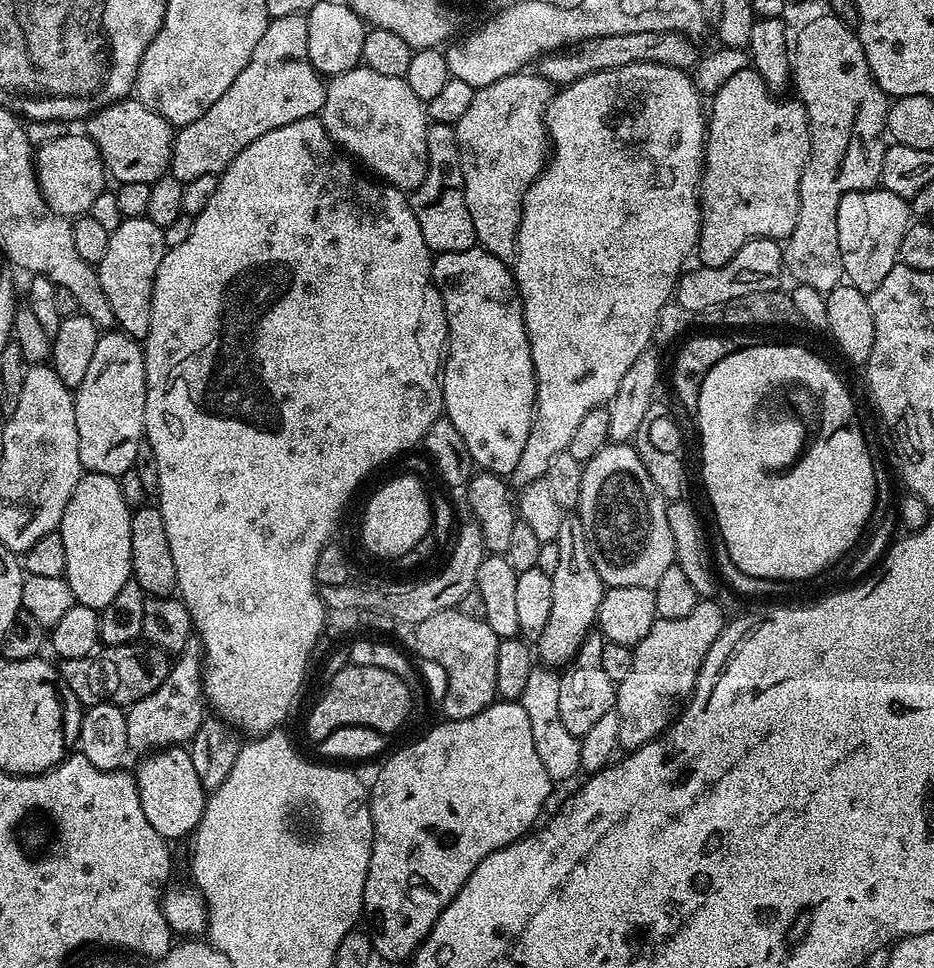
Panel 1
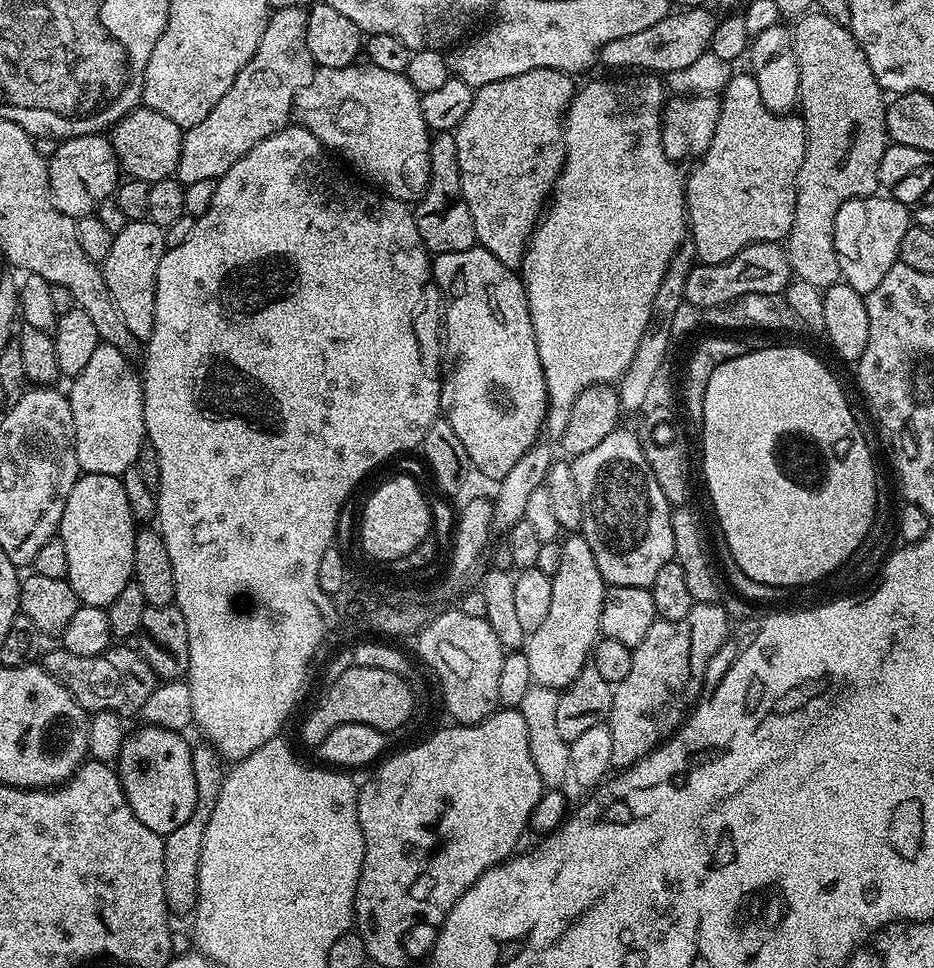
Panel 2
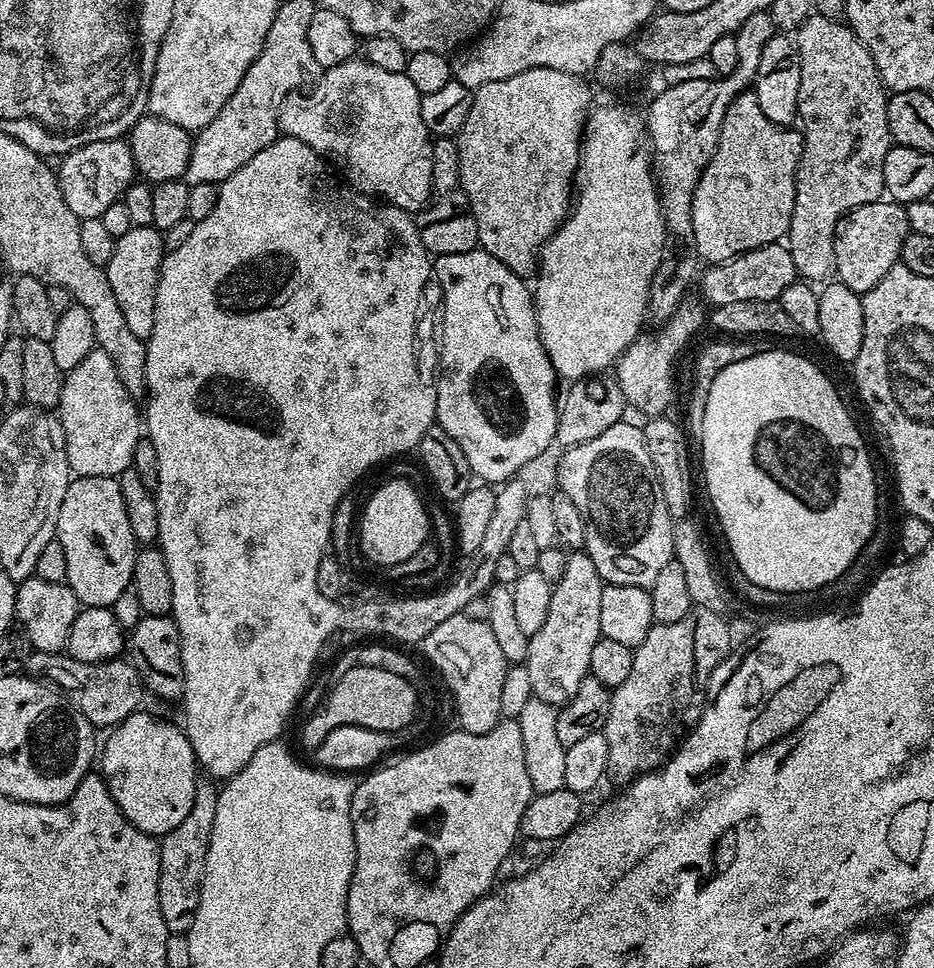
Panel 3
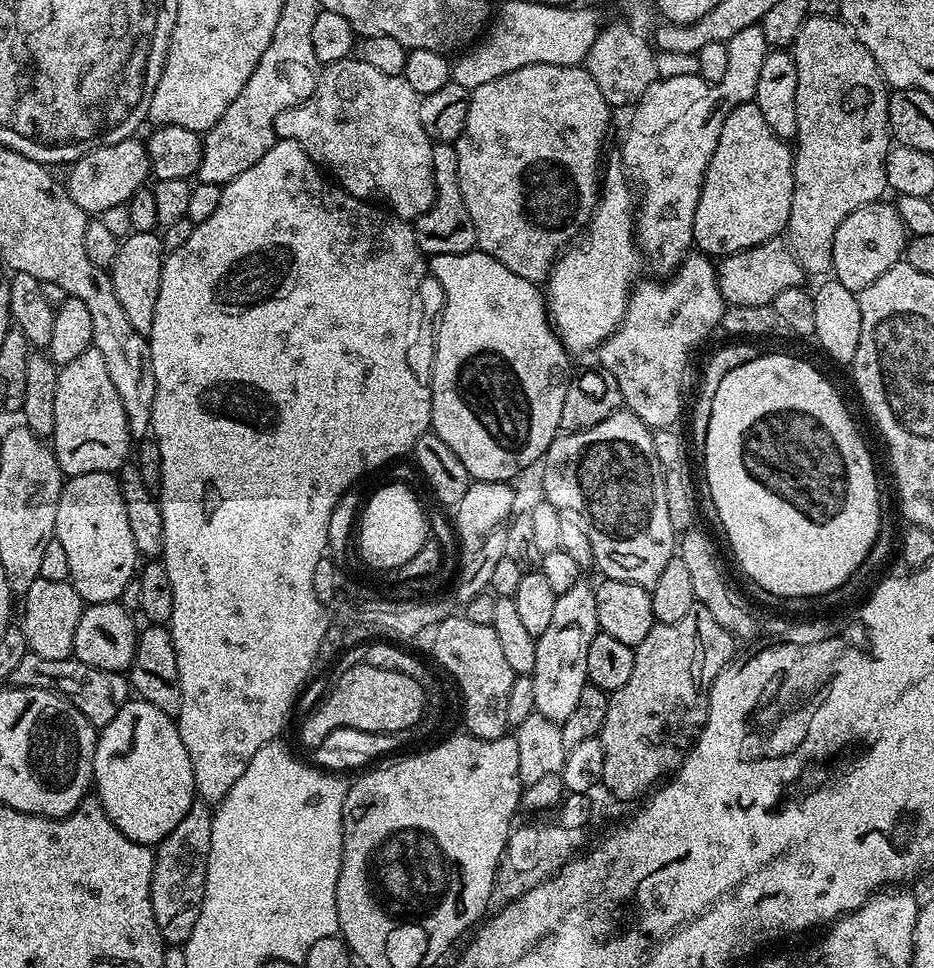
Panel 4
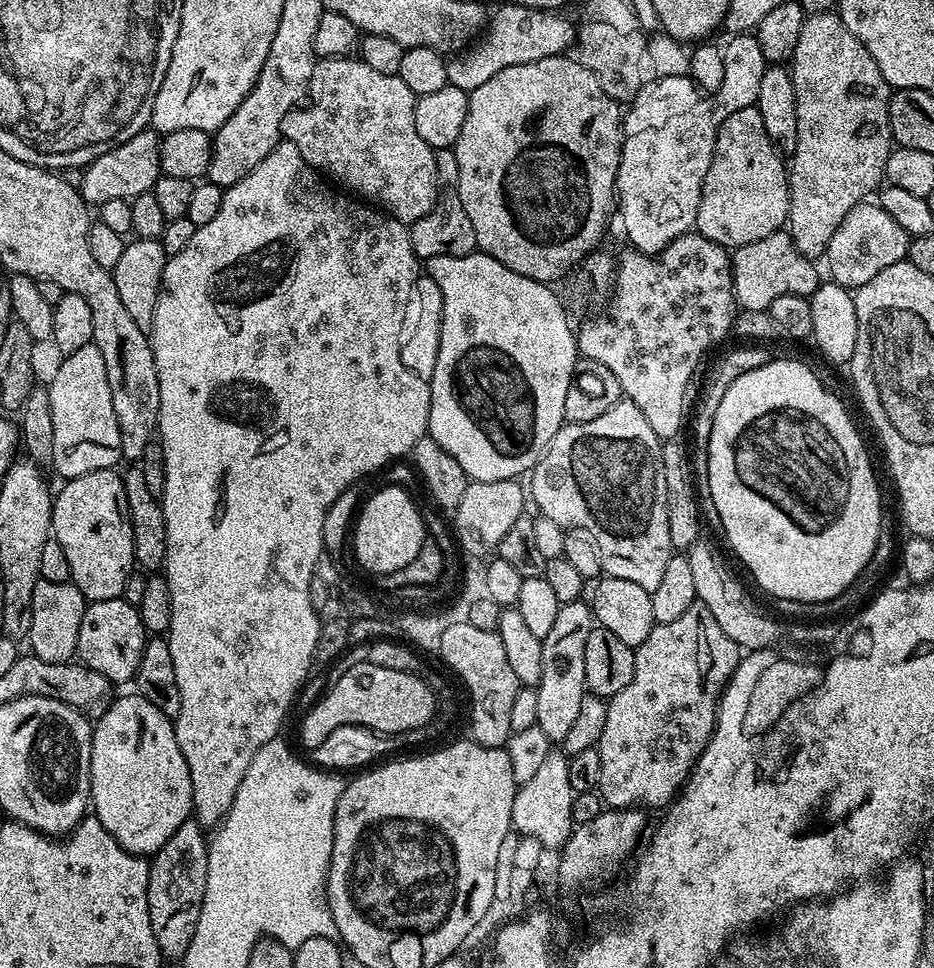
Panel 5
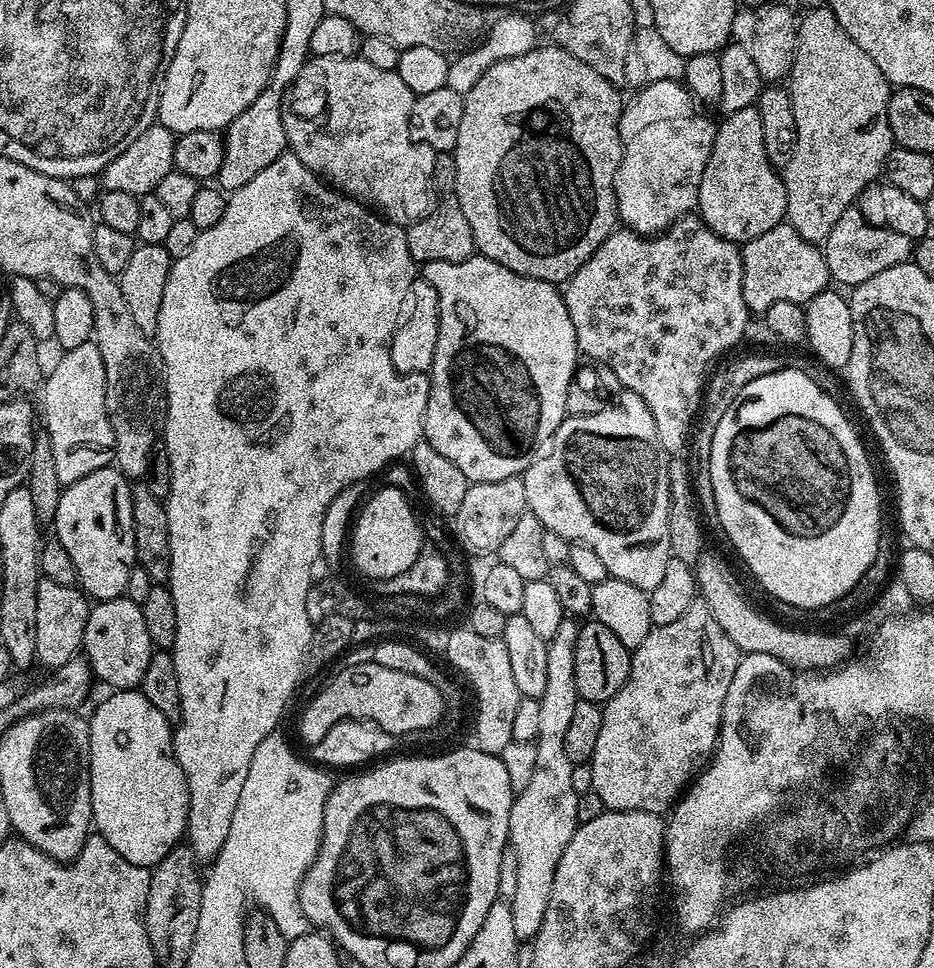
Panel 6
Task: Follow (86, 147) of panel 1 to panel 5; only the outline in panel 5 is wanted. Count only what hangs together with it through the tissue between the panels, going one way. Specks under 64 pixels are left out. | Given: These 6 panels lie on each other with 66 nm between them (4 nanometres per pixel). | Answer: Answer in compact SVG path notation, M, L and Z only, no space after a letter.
M145 130L134 134L130 142L122 142L122 146L114 146L106 154L102 154L94 162L83 169L84 177L78 180L80 197L90 206L99 206L115 200L132 201L138 194L151 192L160 171L161 137L155 131Z

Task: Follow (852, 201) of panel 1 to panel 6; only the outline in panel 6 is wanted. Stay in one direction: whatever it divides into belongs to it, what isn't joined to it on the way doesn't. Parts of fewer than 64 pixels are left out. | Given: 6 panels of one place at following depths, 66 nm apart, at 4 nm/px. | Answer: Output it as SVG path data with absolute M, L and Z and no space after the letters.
M856 206L844 211L842 218L834 222L834 230L830 230L828 237L822 241L829 277L835 283L837 280L847 286L866 282L866 278L874 278L874 274L882 274L882 270L890 270L890 266L909 263L913 247L913 240L906 238L906 234L897 234L894 230L866 222Z

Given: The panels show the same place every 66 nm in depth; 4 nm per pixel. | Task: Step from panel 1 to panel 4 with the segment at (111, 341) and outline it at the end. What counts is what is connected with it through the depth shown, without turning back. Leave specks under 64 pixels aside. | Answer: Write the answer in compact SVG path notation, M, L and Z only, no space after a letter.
M96 348L86 349L82 354L78 354L78 358L74 358L74 362L63 365L58 371L58 390L54 390L54 430L50 443L65 477L91 472L116 474L129 463L134 438L130 434L126 410L122 408L122 398L118 398L118 390L114 390L114 382L106 370L106 361Z

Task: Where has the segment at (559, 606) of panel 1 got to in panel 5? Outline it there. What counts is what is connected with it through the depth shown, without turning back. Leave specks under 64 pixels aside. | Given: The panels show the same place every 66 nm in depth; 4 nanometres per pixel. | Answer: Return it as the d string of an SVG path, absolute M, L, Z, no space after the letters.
M578 599L560 605L554 627L542 640L542 678L534 685L538 694L536 727L553 742L562 742L566 738L586 695L586 638L590 638L593 627L591 607L583 599Z

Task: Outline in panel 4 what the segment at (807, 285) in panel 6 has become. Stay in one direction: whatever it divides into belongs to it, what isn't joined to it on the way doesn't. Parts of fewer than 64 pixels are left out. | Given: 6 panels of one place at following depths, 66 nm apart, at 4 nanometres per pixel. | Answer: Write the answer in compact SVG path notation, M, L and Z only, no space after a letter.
M779 239L768 240L753 248L725 256L716 269L716 285L725 305L762 306L771 304L782 290L799 288L805 283L806 273L796 260L796 255L787 243Z

